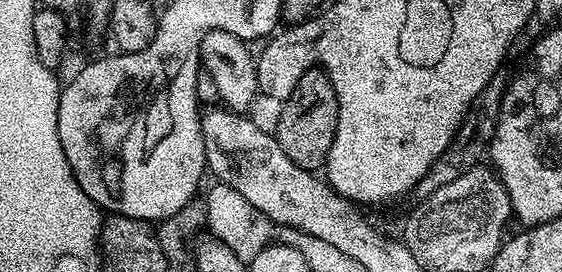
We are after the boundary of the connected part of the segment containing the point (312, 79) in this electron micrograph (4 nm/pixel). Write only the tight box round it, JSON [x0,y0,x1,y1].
[273,67,337,171]

